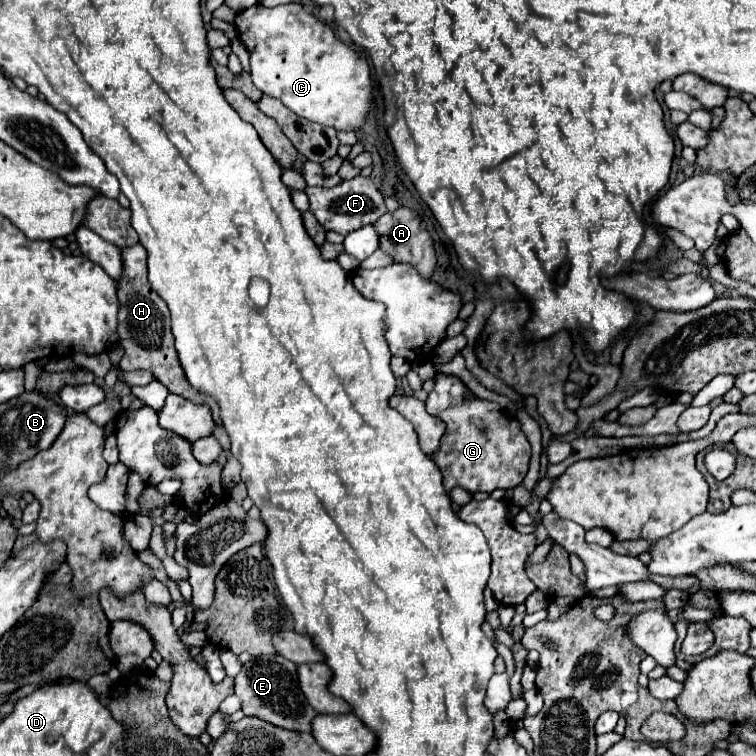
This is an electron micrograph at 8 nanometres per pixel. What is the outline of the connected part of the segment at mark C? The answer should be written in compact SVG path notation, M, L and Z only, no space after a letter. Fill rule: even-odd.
M254 4L236 14L238 38L250 52L250 74L262 94L274 96L298 116L334 130L358 130L372 94L370 68L362 52L340 42L332 28L300 4L264 8Z

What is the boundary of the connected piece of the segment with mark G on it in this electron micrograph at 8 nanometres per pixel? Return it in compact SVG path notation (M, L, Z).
M436 374L434 390L428 394L428 414L440 418L446 424L446 432L440 440L440 448L432 454L432 460L442 472L444 490L460 486L468 492L492 492L516 488L530 464L530 444L520 430L520 422L502 412L500 404L472 396L466 384L454 374Z

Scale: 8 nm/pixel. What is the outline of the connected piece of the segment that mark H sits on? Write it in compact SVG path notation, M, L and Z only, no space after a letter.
M142 244L122 248L122 276L116 280L116 294L118 294L118 342L124 348L124 356L120 360L120 370L148 370L154 374L158 382L162 382L172 394L184 396L194 404L206 404L212 410L213 420L220 424L220 410L211 396L202 396L194 392L190 382L184 376L184 370L178 362L174 350L174 336L170 332L170 312L166 302L150 288L146 278L146 248Z

